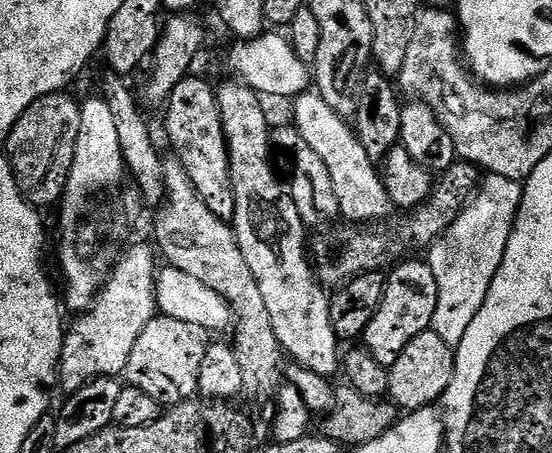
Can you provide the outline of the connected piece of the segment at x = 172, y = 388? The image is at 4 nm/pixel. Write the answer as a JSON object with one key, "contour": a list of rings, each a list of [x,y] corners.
{"contour":[[[164,316],[155,317],[151,324],[147,324],[147,328],[143,328],[139,340],[135,342],[131,360],[127,360],[124,381],[147,392],[147,396],[155,396],[155,400],[166,407],[190,401],[198,393],[200,369],[210,343],[210,331],[199,328],[199,324],[187,324],[187,320]]]}

